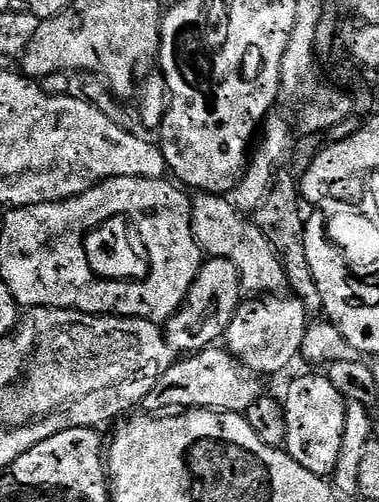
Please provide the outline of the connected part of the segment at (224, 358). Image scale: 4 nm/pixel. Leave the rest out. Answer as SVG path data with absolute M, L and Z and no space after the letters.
M202 349L193 353L180 370L180 386L176 386L169 396L168 402L176 412L193 410L218 410L222 414L247 415L252 406L260 401L261 379L238 361L227 349Z

